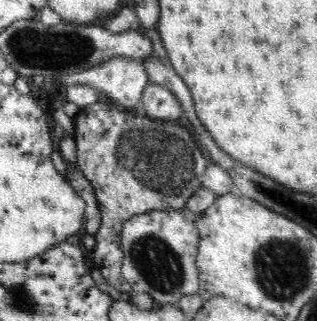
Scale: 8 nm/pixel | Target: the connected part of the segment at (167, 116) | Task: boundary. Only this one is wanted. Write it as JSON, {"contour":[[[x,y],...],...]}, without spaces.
{"contour":[[[153,82],[147,84],[141,101],[141,112],[153,119],[176,122],[181,116],[180,102],[168,86]]]}

